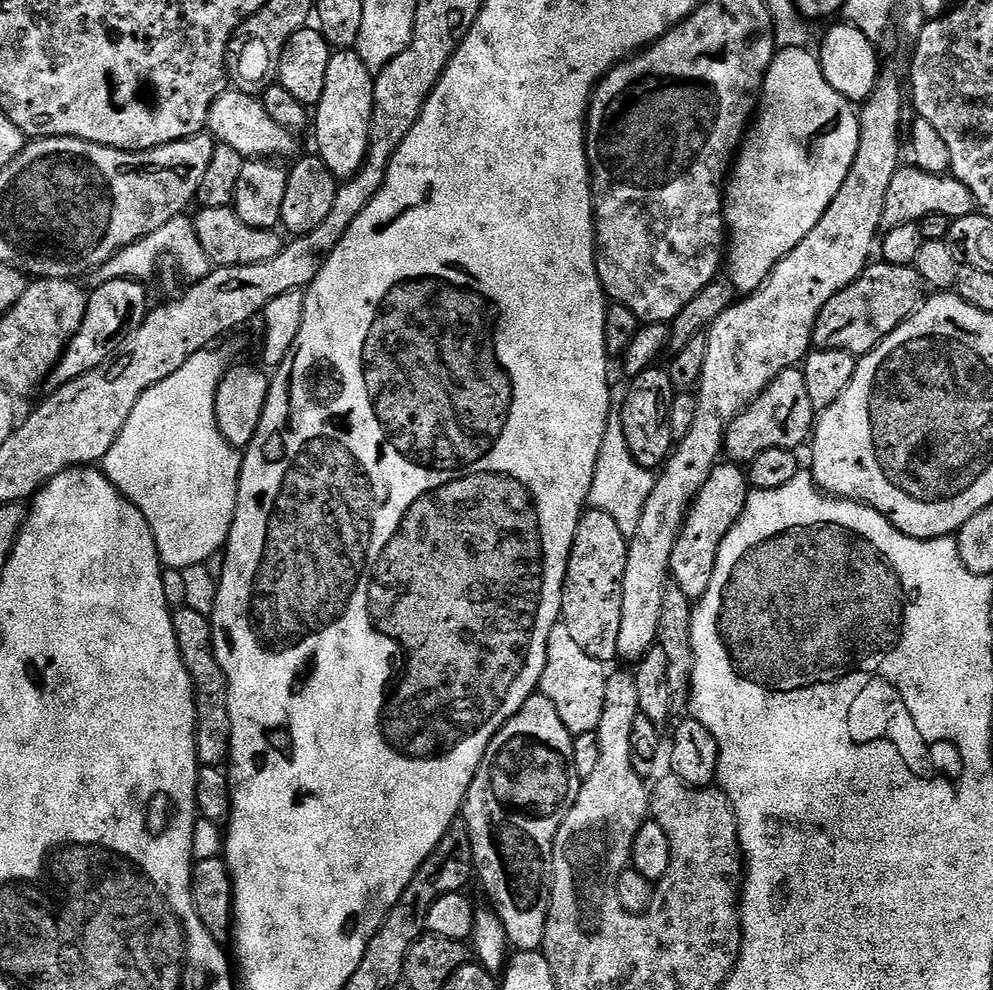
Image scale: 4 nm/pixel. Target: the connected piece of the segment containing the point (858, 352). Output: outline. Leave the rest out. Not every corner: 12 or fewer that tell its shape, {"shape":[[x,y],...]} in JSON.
{"shape":[[869,263],[812,343],[867,356],[926,299],[915,266]]}

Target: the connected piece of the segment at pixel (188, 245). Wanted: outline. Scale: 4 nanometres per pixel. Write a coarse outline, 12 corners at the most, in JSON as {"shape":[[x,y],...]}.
{"shape":[[178,215],[124,247],[86,282],[141,282],[174,256],[189,281],[212,269],[192,220]]}

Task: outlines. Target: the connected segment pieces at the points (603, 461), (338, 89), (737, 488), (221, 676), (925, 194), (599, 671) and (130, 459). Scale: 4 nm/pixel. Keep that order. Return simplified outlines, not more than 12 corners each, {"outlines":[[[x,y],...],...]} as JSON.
{"outlines":[[[627,383],[612,409],[588,504],[631,538],[656,476],[637,464],[619,409]],[[336,50],[314,106],[315,155],[349,180],[370,142],[374,73]],[[716,465],[670,556],[671,583],[701,600],[739,522],[745,469]],[[173,611],[182,662],[196,691],[196,757],[227,765],[228,683],[212,621]],[[902,166],[886,190],[880,227],[953,221],[976,211],[955,176]],[[564,623],[550,630],[538,692],[573,737],[606,719],[605,665]],[[196,356],[150,386],[102,462],[164,568],[227,545],[241,453]]]}

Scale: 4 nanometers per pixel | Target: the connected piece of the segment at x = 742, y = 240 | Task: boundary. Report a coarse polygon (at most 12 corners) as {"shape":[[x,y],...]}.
{"shape":[[781,48],[724,193],[740,294],[826,214],[860,117]]}

